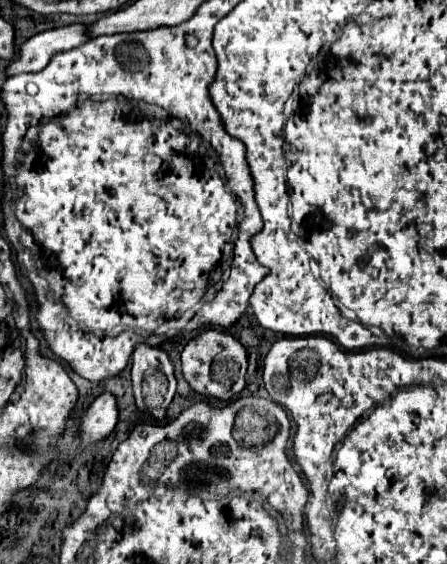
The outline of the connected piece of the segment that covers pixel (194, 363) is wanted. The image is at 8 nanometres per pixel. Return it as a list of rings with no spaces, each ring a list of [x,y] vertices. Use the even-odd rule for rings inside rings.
[[[208,329],[192,339],[182,351],[182,377],[186,383],[202,397],[212,397],[216,401],[232,401],[244,389],[244,377],[248,367],[246,349],[230,333]]]

